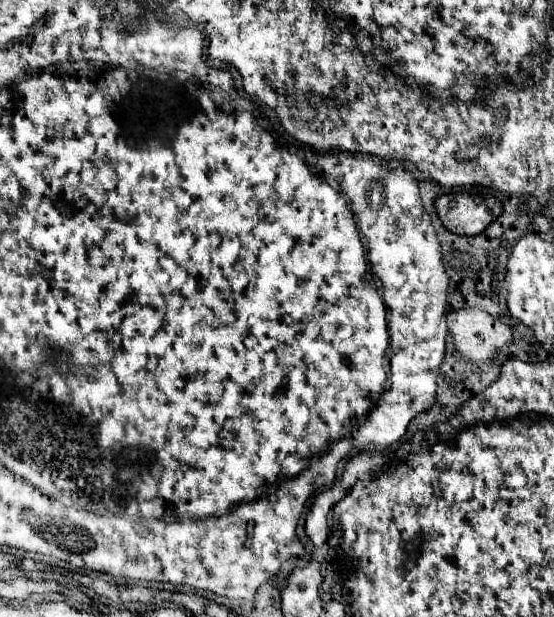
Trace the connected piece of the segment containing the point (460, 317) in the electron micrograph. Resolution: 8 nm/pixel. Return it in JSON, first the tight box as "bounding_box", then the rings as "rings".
{"bounding_box":[448,308,512,362],"rings":[[[462,308],[448,314],[448,328],[454,336],[454,344],[462,356],[472,362],[494,358],[508,342],[512,342],[512,330],[500,320],[492,318],[482,308]]]}

